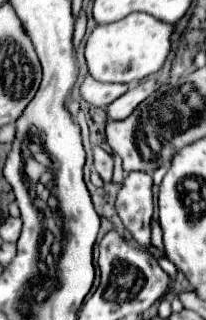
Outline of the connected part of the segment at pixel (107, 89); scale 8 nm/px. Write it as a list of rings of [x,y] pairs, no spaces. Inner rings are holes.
[[[87,75],[87,77],[81,81],[79,93],[81,93],[81,97],[83,97],[87,103],[105,109],[109,103],[113,103],[117,97],[121,97],[127,89],[129,89],[129,85],[99,83],[99,81],[95,81],[91,75]]]

